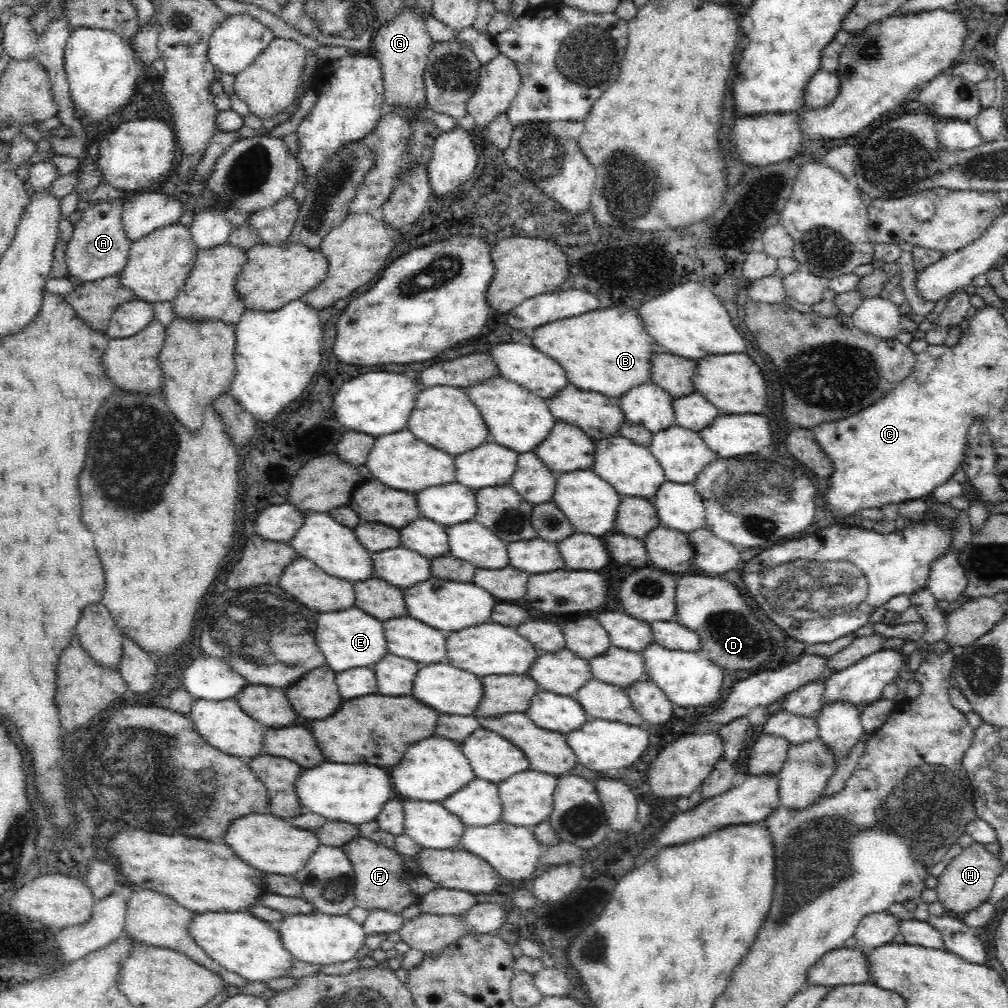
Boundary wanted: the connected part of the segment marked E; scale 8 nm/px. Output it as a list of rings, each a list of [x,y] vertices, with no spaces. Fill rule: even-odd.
[[[361,608],[341,609],[338,612],[318,614],[318,628],[315,629],[315,639],[323,652],[328,666],[334,672],[344,672],[351,668],[374,666],[388,653],[387,642],[382,621],[370,616]]]

